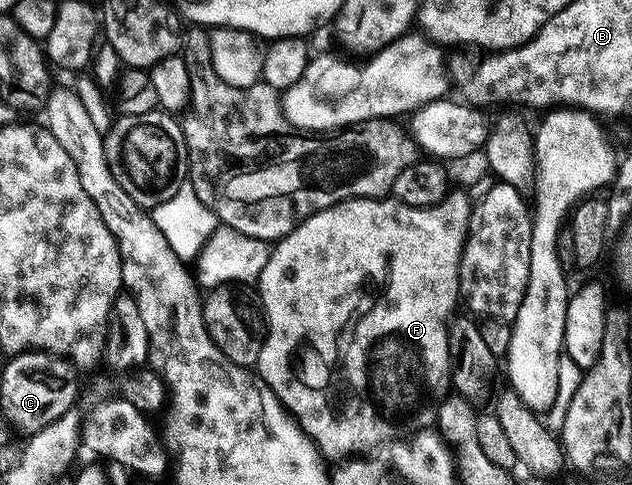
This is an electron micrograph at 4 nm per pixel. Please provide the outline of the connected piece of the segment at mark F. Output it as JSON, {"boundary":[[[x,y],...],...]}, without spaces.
{"boundary":[[[451,192],[439,206],[424,208],[409,206],[393,196],[350,198],[308,216],[291,234],[285,234],[273,243],[270,259],[256,283],[258,294],[262,297],[260,306],[264,311],[264,337],[256,373],[298,421],[298,427],[318,445],[323,458],[331,463],[338,464],[355,456],[369,455],[395,440],[405,439],[405,434],[417,435],[437,423],[438,407],[452,390],[448,336],[450,323],[456,314],[454,305],[460,302],[458,273],[466,233],[470,227],[471,209],[472,203],[466,192]]]}

